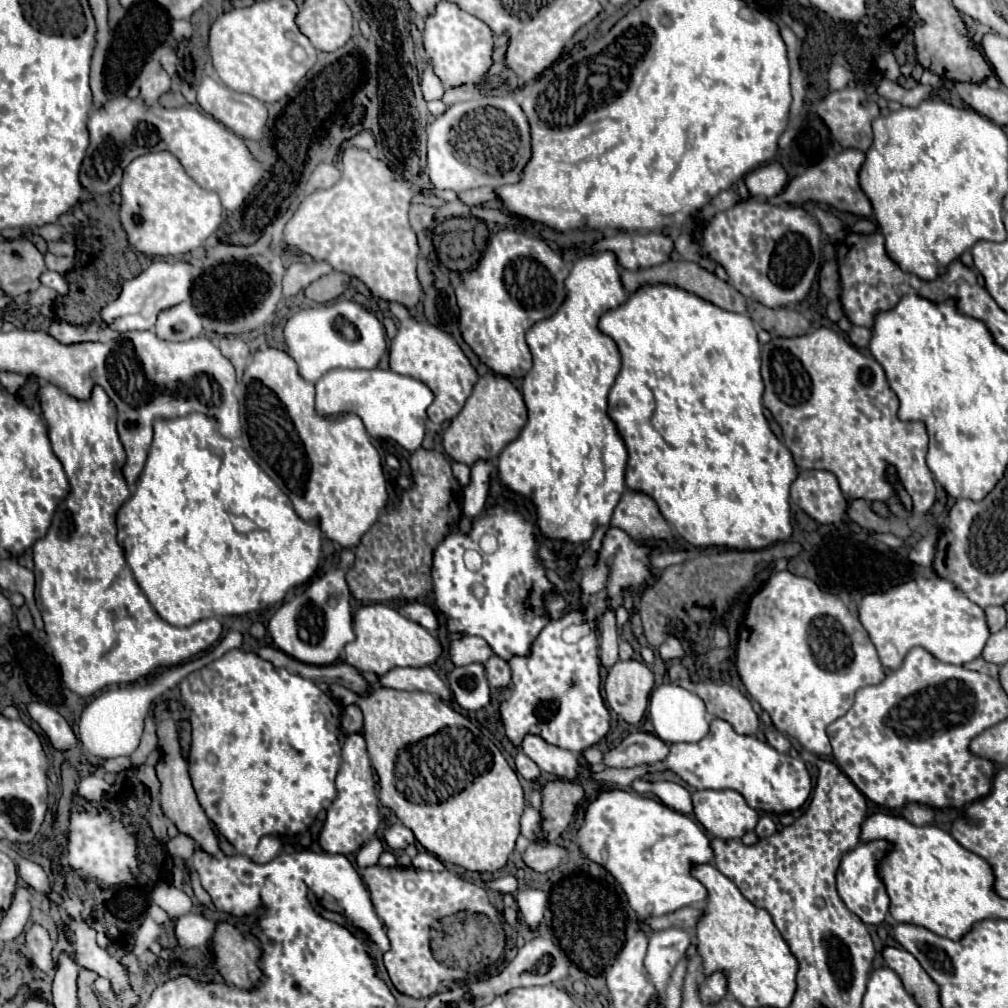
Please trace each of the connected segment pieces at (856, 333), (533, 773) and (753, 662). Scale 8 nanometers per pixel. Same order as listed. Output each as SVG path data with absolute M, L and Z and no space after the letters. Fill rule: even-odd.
M853 327L851 333L849 333L849 339L851 339L851 343L855 347L865 349L869 345L869 341L871 341L871 329L867 329L867 327Z
M519 751L517 757L515 757L515 769L517 769L517 773L521 773L529 781L539 777L539 767L523 751Z
M777 571L751 597L737 641L735 665L749 697L771 715L773 725L787 737L797 739L807 751L825 757L831 755L829 737L825 733L827 725L851 709L853 697L861 687L877 685L885 679L885 669L867 631L841 597L823 591L815 581L793 575L791 571Z

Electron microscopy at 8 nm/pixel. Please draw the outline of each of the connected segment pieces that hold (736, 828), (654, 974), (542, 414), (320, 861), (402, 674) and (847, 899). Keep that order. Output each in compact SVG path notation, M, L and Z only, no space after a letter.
M731 789L693 791L693 805L697 821L719 839L741 839L759 821L759 813Z
M667 929L649 935L649 947L643 965L647 979L657 989L657 995L665 991L675 965L685 955L689 943L691 943L691 935L687 931Z
M591 253L577 259L565 281L567 299L559 311L535 323L527 331L527 345L533 355L533 367L523 379L521 395L527 405L527 423L519 437L511 441L499 455L497 471L499 483L507 489L533 501L537 511L537 525L545 539L583 543L589 541L599 527L611 523L615 505L619 503L625 487L625 443L617 435L617 427L607 415L607 395L621 369L621 355L615 341L603 335L597 327L599 317L625 303L627 295L621 287L619 267L613 253Z
M297 851L291 861L295 863L295 875L299 875L305 885L315 893L315 897L321 901L323 893L329 893L337 899L337 903L325 903L323 907L335 913L341 913L347 921L351 921L371 943L375 943L381 951L389 949L389 939L385 935L385 927L381 925L373 903L369 899L369 891L365 889L359 873L353 869L349 859L345 855L331 855L331 853L315 853L315 851Z
M397 667L381 677L383 687L403 689L403 691L425 691L431 695L439 695L441 699L455 701L451 687L431 669L431 667Z
M885 841L859 843L843 857L837 871L837 891L841 901L847 905L849 911L853 911L863 923L869 923L869 925L879 925L889 911L889 897L883 881L877 875L877 863L887 853L887 849L889 845Z

